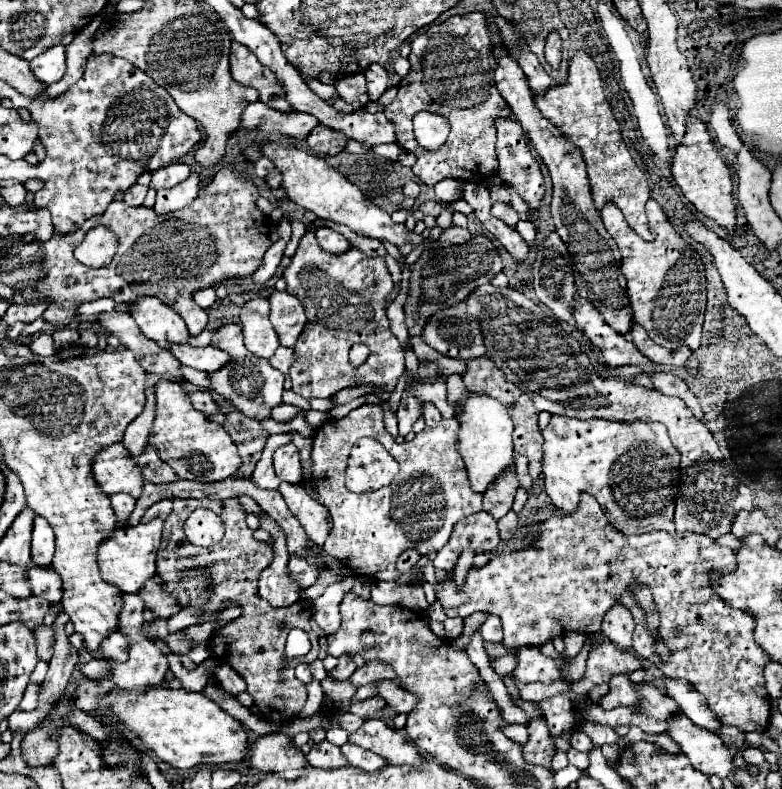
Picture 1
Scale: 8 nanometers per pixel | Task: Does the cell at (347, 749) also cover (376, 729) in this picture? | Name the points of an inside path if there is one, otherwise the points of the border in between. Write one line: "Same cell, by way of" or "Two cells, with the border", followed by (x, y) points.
Two cells, with the border (348, 742), (361, 746), (363, 749), (371, 750), (374, 754), (385, 758), (387, 765)

